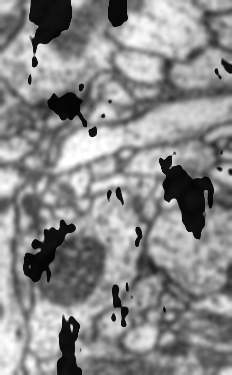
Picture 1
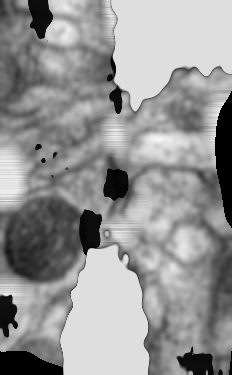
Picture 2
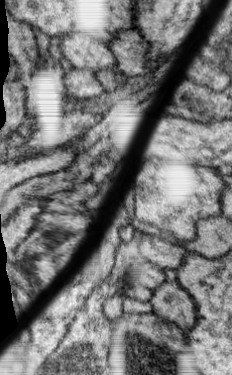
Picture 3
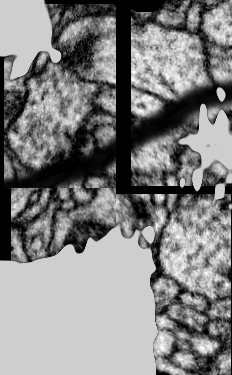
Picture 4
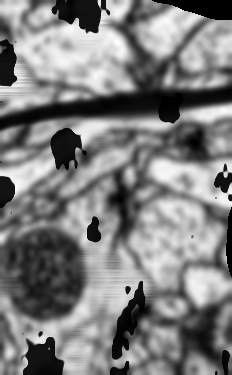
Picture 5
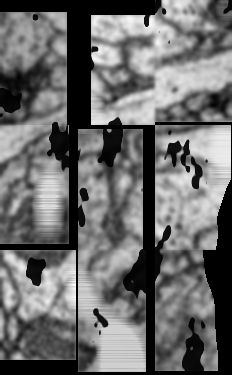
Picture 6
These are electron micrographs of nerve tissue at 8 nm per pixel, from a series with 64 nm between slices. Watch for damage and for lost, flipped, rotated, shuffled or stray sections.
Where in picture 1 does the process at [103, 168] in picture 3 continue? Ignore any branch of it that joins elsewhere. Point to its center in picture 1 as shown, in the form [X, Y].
[75, 185]

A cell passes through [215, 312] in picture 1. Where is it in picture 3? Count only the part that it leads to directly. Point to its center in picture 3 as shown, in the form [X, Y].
[164, 254]

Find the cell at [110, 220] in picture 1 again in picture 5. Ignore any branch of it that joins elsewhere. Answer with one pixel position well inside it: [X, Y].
[56, 272]

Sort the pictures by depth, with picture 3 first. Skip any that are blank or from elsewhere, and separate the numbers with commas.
3, 2, 5, 6, 4, 1

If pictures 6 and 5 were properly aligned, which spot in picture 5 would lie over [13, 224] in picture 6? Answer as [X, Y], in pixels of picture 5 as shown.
[15, 260]

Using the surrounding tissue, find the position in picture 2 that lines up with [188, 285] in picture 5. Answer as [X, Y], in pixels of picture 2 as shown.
[179, 246]

